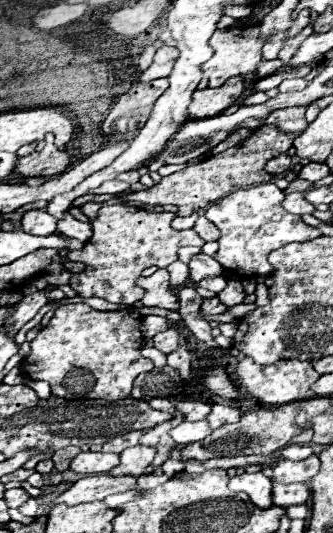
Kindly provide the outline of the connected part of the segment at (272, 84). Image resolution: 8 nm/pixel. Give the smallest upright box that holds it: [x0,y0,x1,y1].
[254,74,284,92]

